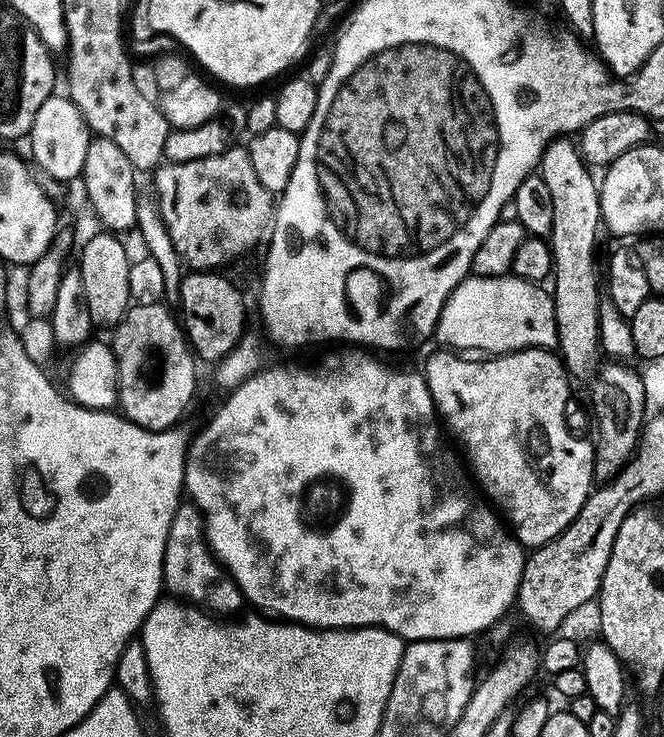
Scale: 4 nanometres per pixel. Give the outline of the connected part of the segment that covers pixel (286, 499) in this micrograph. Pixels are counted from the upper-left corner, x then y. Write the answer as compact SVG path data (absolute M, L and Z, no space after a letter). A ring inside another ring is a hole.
M356 350L353 356L342 357L340 364L329 366L328 372L311 372L308 368L265 367L231 389L227 393L228 401L209 418L208 425L197 436L191 437L186 472L189 477L197 476L197 480L187 481L187 495L192 495L189 496L191 503L199 508L204 518L204 536L213 554L240 587L249 605L257 604L270 611L267 613L294 624L307 624L310 628L385 628L406 642L475 637L475 632L484 632L491 624L498 623L507 614L508 607L511 609L517 603L525 549L510 534L493 505L478 495L465 465L456 461L450 449L440 448L442 421L423 375L419 371L391 368L360 352L363 351ZM324 472L332 472L332 476L348 480L348 488L352 488L352 504L348 504L348 528L344 528L344 520L340 520L340 528L336 528L336 532L328 532L328 536L316 536L316 528L302 522L302 517L298 515L300 488L304 488L312 476L324 476Z

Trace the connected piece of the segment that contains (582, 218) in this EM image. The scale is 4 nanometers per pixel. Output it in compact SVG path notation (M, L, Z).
M571 139L551 140L544 148L538 165L538 175L550 189L554 202L554 222L550 243L556 292L556 339L558 355L568 369L569 377L591 377L592 359L601 355L600 306L602 288L596 285L596 231L601 231L600 190L597 177L592 177L581 156L580 149Z

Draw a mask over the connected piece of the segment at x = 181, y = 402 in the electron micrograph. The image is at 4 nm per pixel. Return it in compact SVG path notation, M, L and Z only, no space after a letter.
M133 303L110 339L118 370L116 398L119 411L124 419L151 432L179 425L180 415L187 410L196 392L197 357L184 335L177 313L167 303L161 303Z

